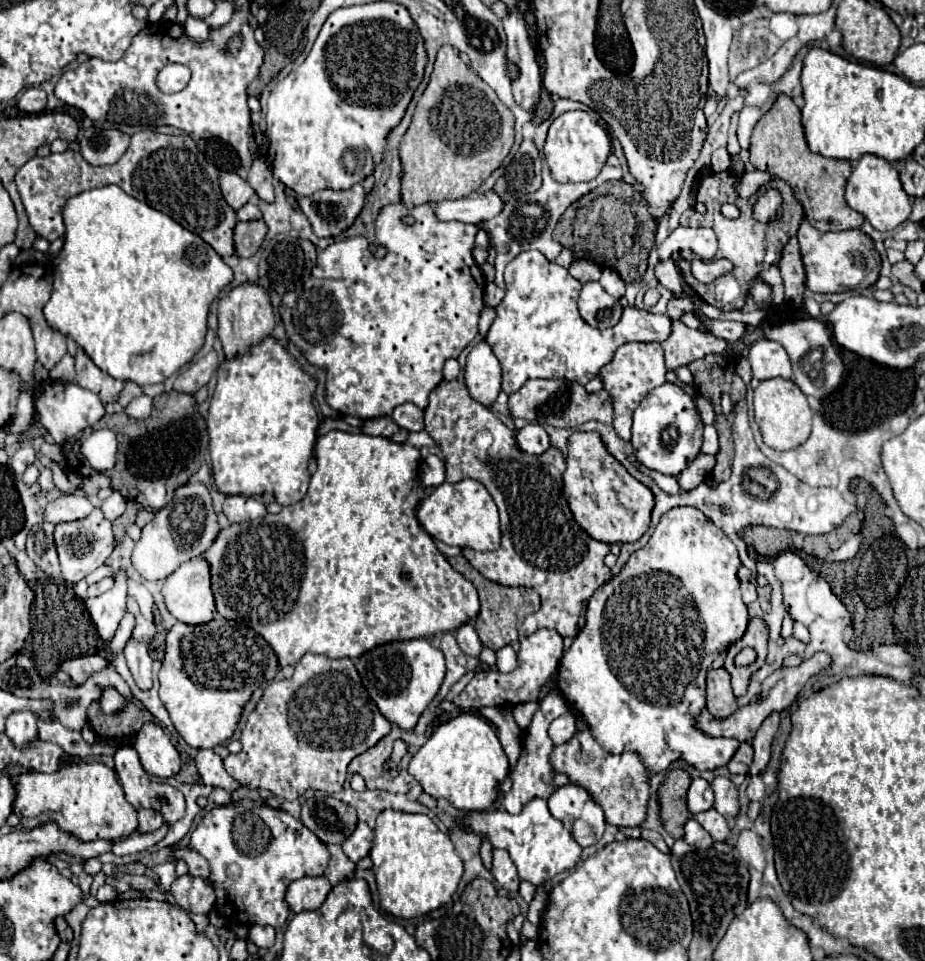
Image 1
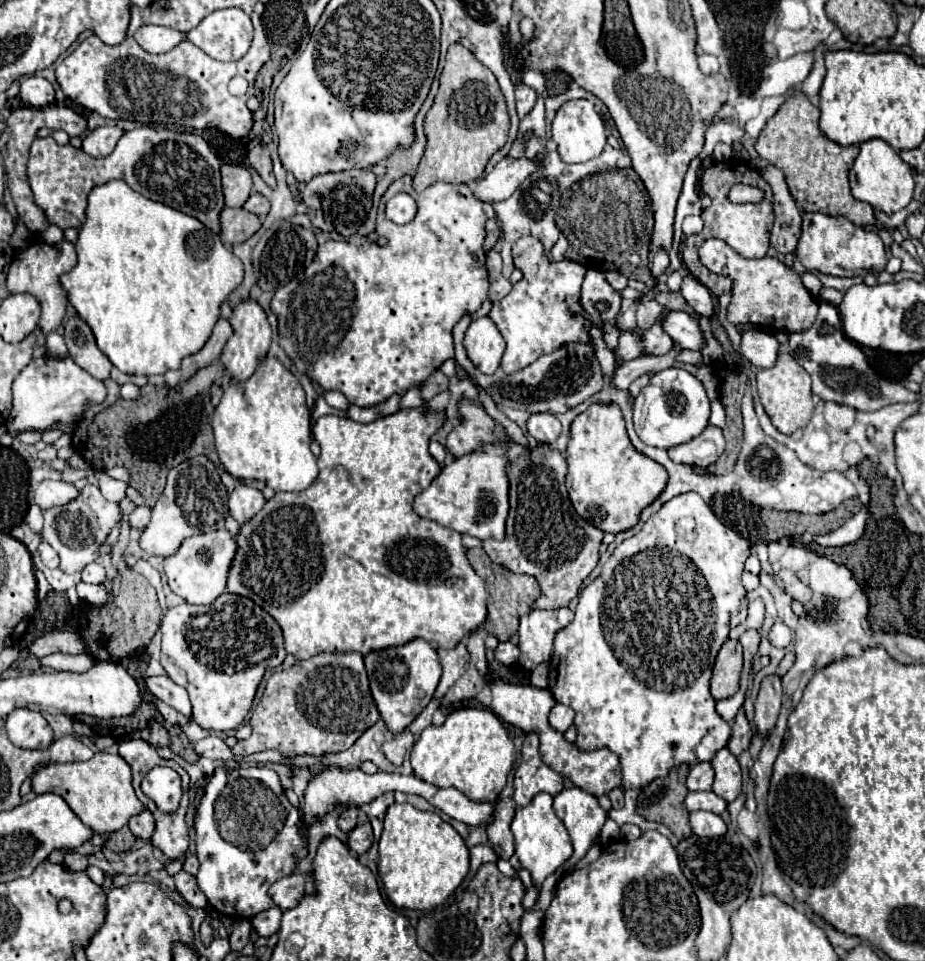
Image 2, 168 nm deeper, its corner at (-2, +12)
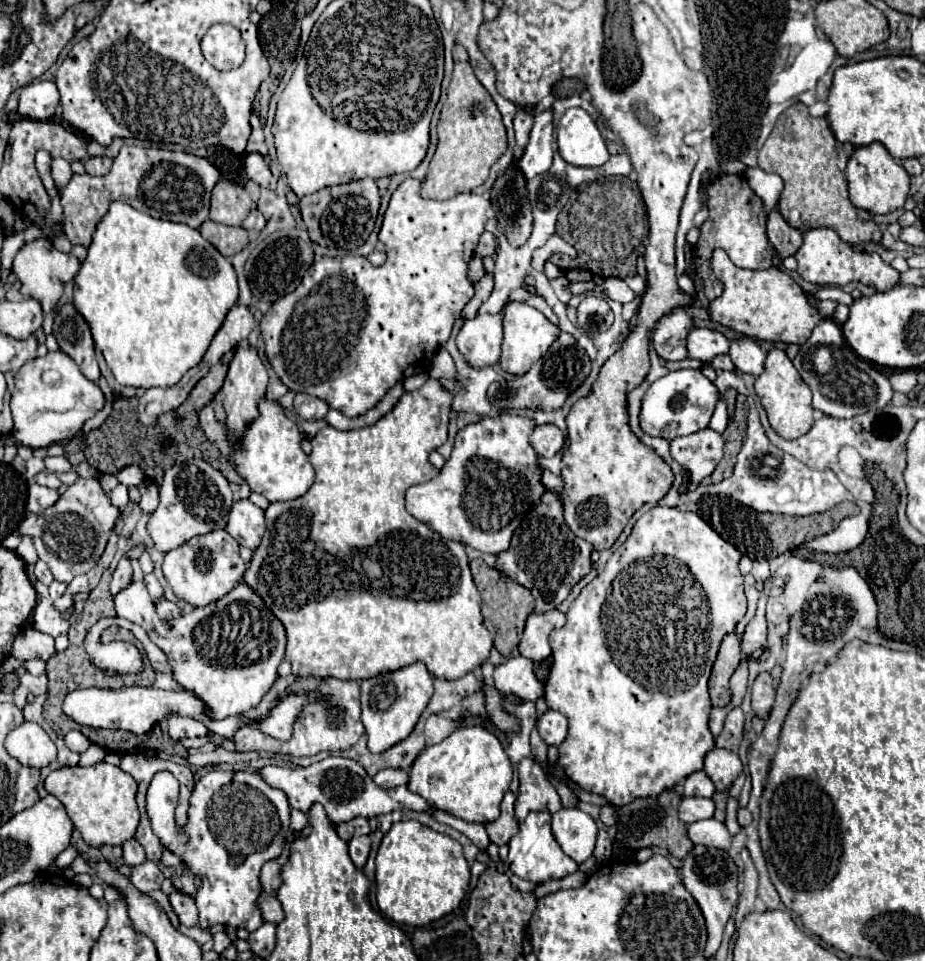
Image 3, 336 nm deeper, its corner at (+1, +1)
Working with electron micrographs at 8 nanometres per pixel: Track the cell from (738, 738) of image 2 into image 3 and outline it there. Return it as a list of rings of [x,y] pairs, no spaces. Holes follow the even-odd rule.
[[[733,708],[725,718],[723,732],[715,738],[715,746],[731,750],[731,752],[737,752],[739,746],[741,746],[741,740],[743,740],[743,724],[745,724],[743,710]]]

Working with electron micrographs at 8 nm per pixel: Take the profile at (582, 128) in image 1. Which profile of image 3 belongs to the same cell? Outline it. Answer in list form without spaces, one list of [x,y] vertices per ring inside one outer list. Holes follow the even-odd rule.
[[[569,108],[557,124],[559,154],[567,164],[599,168],[609,160],[603,136],[583,108]]]

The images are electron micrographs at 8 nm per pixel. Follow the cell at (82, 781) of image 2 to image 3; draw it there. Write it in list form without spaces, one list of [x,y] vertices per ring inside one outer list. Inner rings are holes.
[[[99,762],[89,768],[81,766],[67,766],[53,770],[43,782],[43,788],[61,800],[67,808],[67,814],[75,828],[81,832],[83,840],[89,846],[103,846],[103,844],[123,844],[125,840],[135,836],[139,826],[139,810],[135,802],[137,784],[133,776],[123,772],[119,766]]]

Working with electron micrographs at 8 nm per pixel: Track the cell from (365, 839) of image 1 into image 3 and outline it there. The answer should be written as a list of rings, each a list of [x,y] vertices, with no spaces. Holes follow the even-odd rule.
[[[353,838],[349,842],[349,854],[351,854],[351,860],[357,868],[363,868],[365,862],[367,862],[367,856],[369,856],[369,844],[361,842],[361,838]]]

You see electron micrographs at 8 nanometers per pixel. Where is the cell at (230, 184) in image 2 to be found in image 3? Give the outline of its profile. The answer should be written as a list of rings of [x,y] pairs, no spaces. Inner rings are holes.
[[[219,180],[213,188],[209,218],[219,224],[241,226],[241,222],[247,218],[247,212],[251,210],[251,202],[253,200],[243,186],[229,180]]]

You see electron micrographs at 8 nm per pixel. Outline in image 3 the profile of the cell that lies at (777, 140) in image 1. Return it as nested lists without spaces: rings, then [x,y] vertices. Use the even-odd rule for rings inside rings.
[[[795,102],[789,106],[777,120],[771,136],[759,150],[759,168],[765,172],[775,172],[783,178],[783,192],[779,198],[779,212],[783,218],[793,226],[805,232],[807,228],[827,226],[833,228],[847,244],[861,244],[861,242],[881,242],[881,230],[873,222],[871,214],[859,210],[851,204],[849,192],[845,188],[845,168],[855,152],[851,144],[839,144],[829,130],[825,118],[813,118],[805,104]],[[833,150],[833,156],[831,156]],[[873,222],[873,234],[871,234]]]

